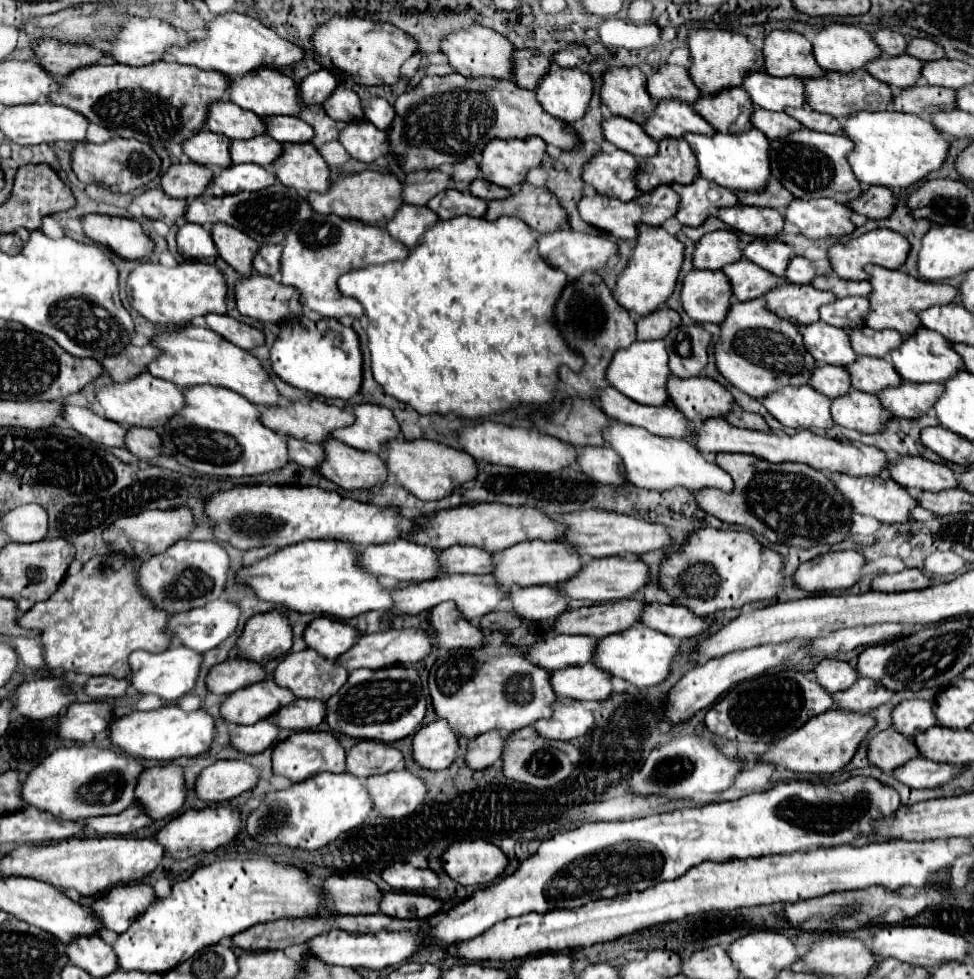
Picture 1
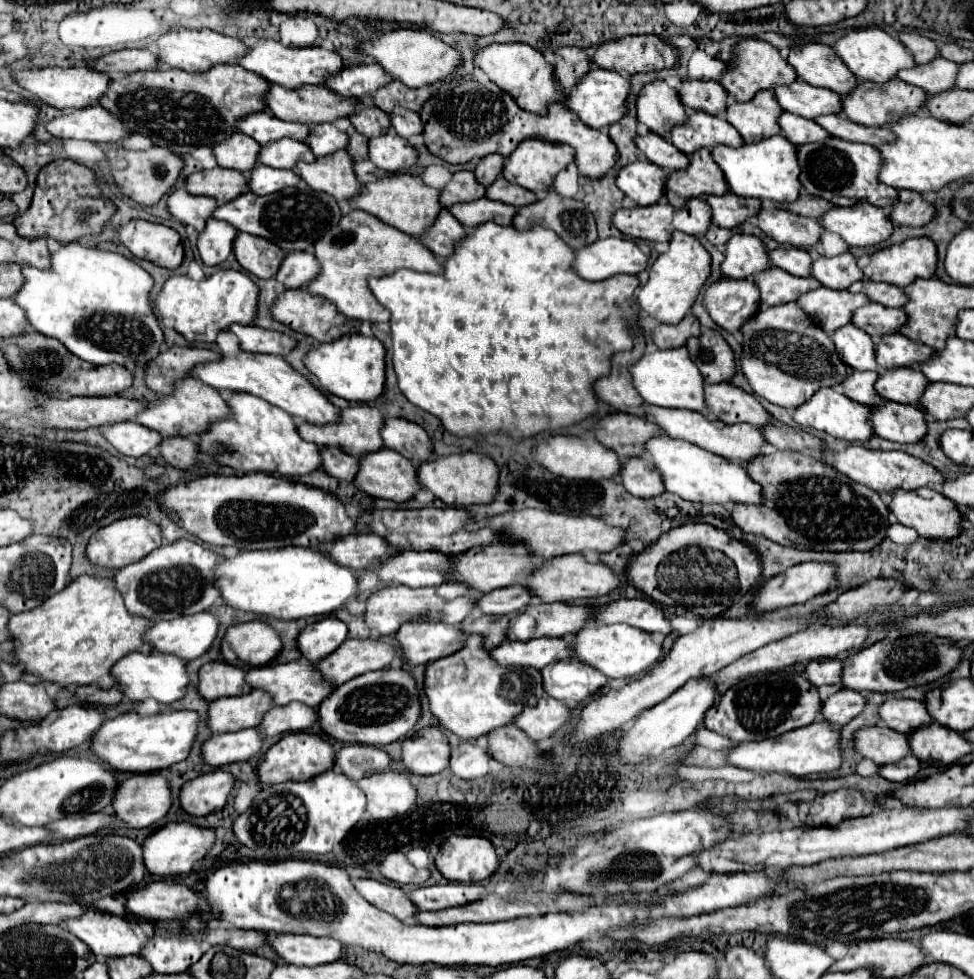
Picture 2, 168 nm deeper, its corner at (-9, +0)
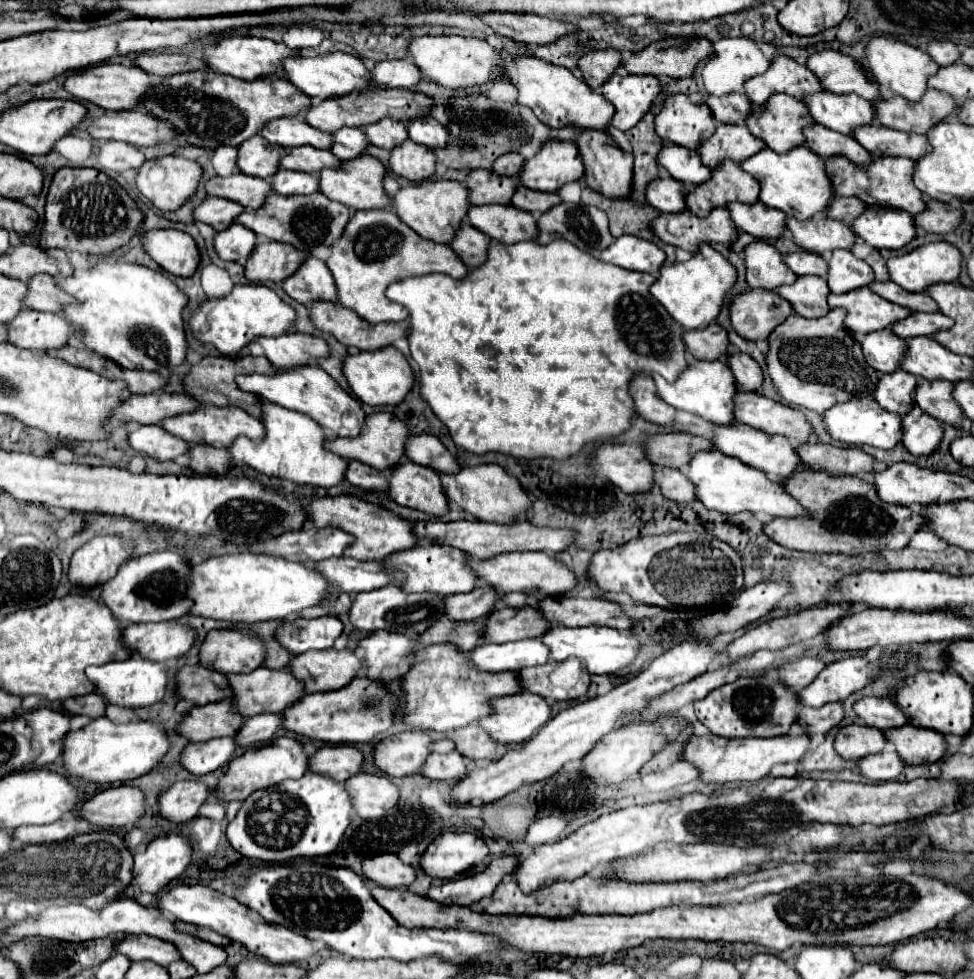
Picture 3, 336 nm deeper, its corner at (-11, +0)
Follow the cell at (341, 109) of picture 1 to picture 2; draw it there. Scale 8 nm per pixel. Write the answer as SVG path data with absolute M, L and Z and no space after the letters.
M359 105L357 111L353 113L353 117L349 117L353 127L365 135L367 139L373 139L377 135L385 135L391 127L391 121L389 121L389 115L385 111L381 111L379 107L371 107L371 105Z

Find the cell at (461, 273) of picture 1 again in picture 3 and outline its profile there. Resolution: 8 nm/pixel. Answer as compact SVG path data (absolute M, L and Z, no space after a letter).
M553 239L549 245L539 245L537 241L521 241L513 245L503 245L499 241L491 241L487 249L487 259L483 265L471 269L467 277L455 281L449 275L443 273L429 273L423 277L409 277L403 281L395 281L387 287L385 295L387 299L403 305L409 311L409 349L411 349L411 361L419 373L419 395L427 405L433 409L433 413L449 427L449 433L457 447L469 451L469 453L487 453L487 451L499 451L513 457L553 457L553 459L565 459L569 455L579 453L579 449L585 443L591 443L595 439L603 437L615 437L623 433L631 417L635 415L633 401L627 393L629 381L635 371L645 373L659 373L667 381L675 381L677 375L695 361L693 357L685 355L681 333L683 329L671 319L671 315L655 303L655 299L649 293L649 285L655 281L649 273L637 273L619 269L615 265L607 265L603 261L597 261L595 257L587 255L585 251L579 251L579 247L567 243L565 239Z

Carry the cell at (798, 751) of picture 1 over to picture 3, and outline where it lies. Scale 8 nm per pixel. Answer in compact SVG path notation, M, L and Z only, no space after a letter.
M693 735L685 747L683 759L693 763L701 779L705 783L755 783L761 781L769 775L773 765L779 763L797 763L803 759L803 755L809 751L811 737L809 735L782 735L772 738L748 737L742 739L725 739L725 737L715 737L715 735Z

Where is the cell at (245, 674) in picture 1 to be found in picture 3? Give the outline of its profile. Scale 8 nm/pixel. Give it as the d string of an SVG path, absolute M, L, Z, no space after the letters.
M185 665L177 673L177 695L197 705L207 705L233 695L227 675L197 665Z

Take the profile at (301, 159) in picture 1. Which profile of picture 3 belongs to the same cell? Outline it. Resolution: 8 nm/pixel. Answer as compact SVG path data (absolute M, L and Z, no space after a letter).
M363 153L355 159L343 161L337 169L323 169L319 173L319 189L323 195L327 195L333 201L339 201L351 209L383 209L389 207L389 197L381 185L381 179L385 177L385 167L371 155Z

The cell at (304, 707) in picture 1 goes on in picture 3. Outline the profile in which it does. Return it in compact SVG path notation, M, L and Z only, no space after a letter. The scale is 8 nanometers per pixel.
M261 713L255 717L249 717L243 723L243 729L235 735L239 747L247 747L259 741L271 741L275 731L283 725L283 713Z

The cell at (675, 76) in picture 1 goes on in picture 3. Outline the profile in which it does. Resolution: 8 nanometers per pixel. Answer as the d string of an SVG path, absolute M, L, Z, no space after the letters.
M731 93L731 95L723 95L723 97L705 95L703 103L711 109L717 123L735 123L735 125L739 125L753 111L751 101L743 93Z

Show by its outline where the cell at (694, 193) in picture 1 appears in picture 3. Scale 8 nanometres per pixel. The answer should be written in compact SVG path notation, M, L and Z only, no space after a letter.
M729 203L731 219L739 231L753 235L755 239L777 239L783 235L785 215L779 209L771 209L763 203Z

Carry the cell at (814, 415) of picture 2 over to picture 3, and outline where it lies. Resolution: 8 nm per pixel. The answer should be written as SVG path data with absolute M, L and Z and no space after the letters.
M871 397L837 403L823 413L823 425L833 439L847 445L873 445L879 449L891 449L901 441L901 417L881 409Z

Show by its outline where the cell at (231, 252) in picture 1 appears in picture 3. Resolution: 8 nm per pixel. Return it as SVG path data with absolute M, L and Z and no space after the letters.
M259 241L245 265L245 277L251 283L281 283L305 261L305 253L291 245L275 241Z

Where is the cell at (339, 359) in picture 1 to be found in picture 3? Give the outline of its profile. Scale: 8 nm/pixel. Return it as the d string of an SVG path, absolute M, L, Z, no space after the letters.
M383 347L377 351L359 351L349 353L343 361L343 375L347 377L347 383L353 391L353 395L371 407L379 405L397 405L405 399L409 389L413 387L413 371L407 363L407 359L397 351L395 347Z

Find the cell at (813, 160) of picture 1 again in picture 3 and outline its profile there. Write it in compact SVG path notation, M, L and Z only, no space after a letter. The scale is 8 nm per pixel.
M843 155L825 159L825 171L831 181L833 195L857 197L869 205L895 207L895 209L909 211L911 215L917 215L925 209L925 203L923 203L921 191L911 181L913 167L915 167L915 161L905 159L905 157L875 157L867 167L855 165L853 161L849 161Z

